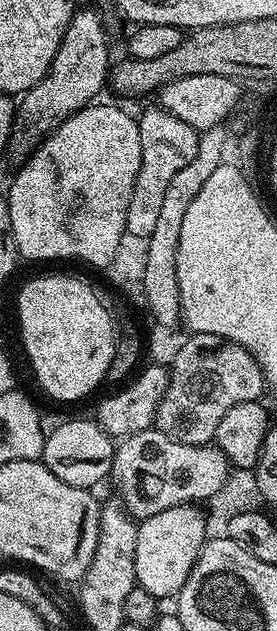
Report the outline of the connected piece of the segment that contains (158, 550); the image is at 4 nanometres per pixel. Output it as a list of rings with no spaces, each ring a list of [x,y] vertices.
[[[193,503],[177,504],[175,508],[152,514],[137,525],[134,542],[134,569],[138,579],[137,587],[148,590],[156,598],[177,597],[184,586],[192,566],[198,561],[203,544],[208,539],[206,520],[197,512]]]

